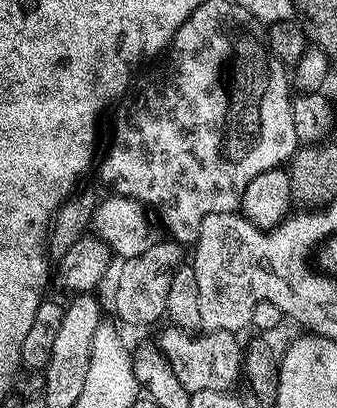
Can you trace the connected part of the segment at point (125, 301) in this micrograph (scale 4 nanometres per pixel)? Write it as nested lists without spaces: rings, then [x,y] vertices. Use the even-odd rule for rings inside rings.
[[[165,238],[143,250],[143,254],[124,261],[120,265],[122,268],[117,272],[117,289],[113,292],[113,308],[118,316],[116,319],[122,325],[153,324],[157,319],[162,319],[165,316],[167,293],[171,291],[173,275],[186,260],[186,249],[176,240]]]

